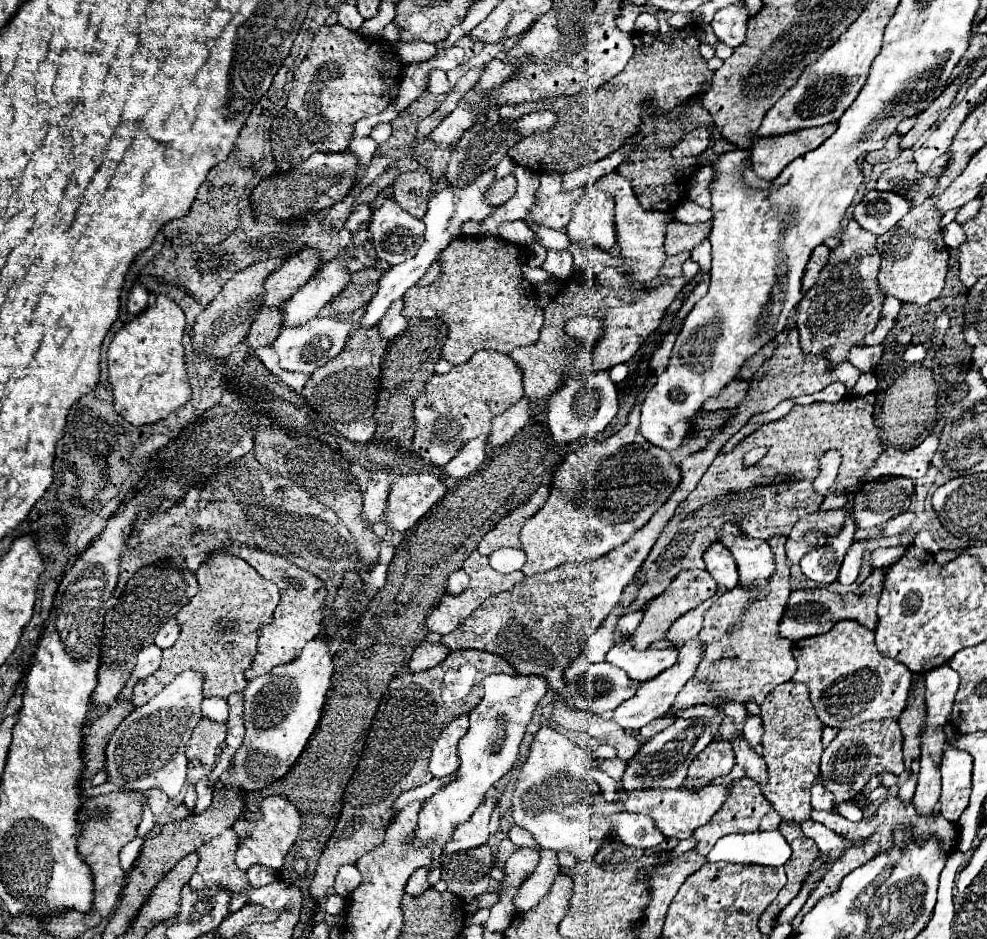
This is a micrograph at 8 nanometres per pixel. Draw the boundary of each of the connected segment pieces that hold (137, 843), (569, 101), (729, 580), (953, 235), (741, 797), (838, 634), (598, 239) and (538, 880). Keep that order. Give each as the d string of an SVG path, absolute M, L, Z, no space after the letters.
M134 838L133 841L128 842L128 844L121 849L119 861L124 872L128 872L128 870L134 866L134 860L138 858L142 844L144 844L144 838Z
M696 22L684 28L670 28L670 44L666 44L660 32L634 32L634 56L626 64L624 72L616 74L608 84L594 92L580 92L574 96L560 96L554 100L526 102L518 106L502 106L500 116L506 120L518 120L528 112L550 110L558 116L558 122L548 128L548 132L534 132L524 140L518 140L508 156L520 164L528 166L536 174L544 172L570 172L580 166L598 162L618 150L628 136L634 136L640 126L642 100L652 100L652 104L664 112L670 112L678 104L702 92L702 84L712 84L714 72L708 68L706 60L700 56L698 46L698 26Z
M716 542L704 552L706 570L712 574L712 578L726 590L734 588L738 584L738 568L732 560L732 554L724 544Z
M958 222L948 224L948 226L942 230L942 234L944 234L944 244L946 244L948 248L958 248L958 244L962 244L962 242L966 240L966 234L964 234L964 230L962 230L962 226L960 226Z
M742 778L742 780L738 780L738 784L732 788L732 794L730 794L730 798L726 800L724 808L722 808L720 812L716 812L706 826L702 826L702 828L698 828L698 830L694 832L694 838L698 840L696 850L698 850L702 856L706 856L706 854L714 848L716 840L722 838L722 836L728 836L728 834L734 834L734 832L740 832L740 834L758 832L758 822L768 814L770 808L772 808L772 806L770 806L768 800L762 796L760 786L754 784L752 778Z
M844 620L844 622L838 622L826 634L798 640L794 644L794 658L798 662L798 670L792 680L808 684L810 700L816 708L816 714L830 728L852 728L856 724L862 724L868 720L882 720L882 718L898 720L902 710L906 708L912 672L898 660L892 660L892 658L886 658L884 654L880 654L874 644L874 632L864 628L858 622Z
M588 182L586 194L576 206L566 234L580 248L594 244L602 250L610 250L616 244L612 196L608 196L604 190L598 190L594 182Z
M540 850L539 854L540 861L534 874L528 876L513 899L517 912L526 912L532 906L536 906L540 902L540 898L550 890L554 876L560 872L558 858L552 850Z

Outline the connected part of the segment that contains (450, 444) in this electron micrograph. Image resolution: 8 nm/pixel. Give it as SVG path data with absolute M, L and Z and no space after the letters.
M480 350L468 362L454 366L448 374L434 374L414 404L416 430L412 450L436 466L448 464L452 456L472 438L492 430L492 418L524 396L522 370L516 362L494 350Z

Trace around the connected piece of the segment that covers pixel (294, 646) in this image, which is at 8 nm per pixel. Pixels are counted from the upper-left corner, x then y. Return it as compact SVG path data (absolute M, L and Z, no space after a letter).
M234 544L234 546L228 546L226 552L232 554L232 556L242 558L244 562L248 562L258 574L262 574L264 578L270 578L272 582L276 582L280 592L282 592L280 606L274 612L270 624L260 626L256 656L254 656L250 668L244 672L246 680L252 680L256 676L262 676L262 674L270 672L278 664L286 664L288 660L294 660L296 654L300 654L302 648L320 634L322 618L324 618L322 610L324 610L324 600L328 596L328 590L322 584L322 580L316 578L312 572L296 566L294 562L290 562L290 560L278 556L278 554L266 552L262 548L246 546L246 544Z

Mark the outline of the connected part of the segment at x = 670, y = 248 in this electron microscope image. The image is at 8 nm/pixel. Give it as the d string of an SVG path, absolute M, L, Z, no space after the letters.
M670 222L664 234L664 252L666 256L678 254L678 252L690 252L698 242L706 240L710 234L710 222L702 224L680 224Z

